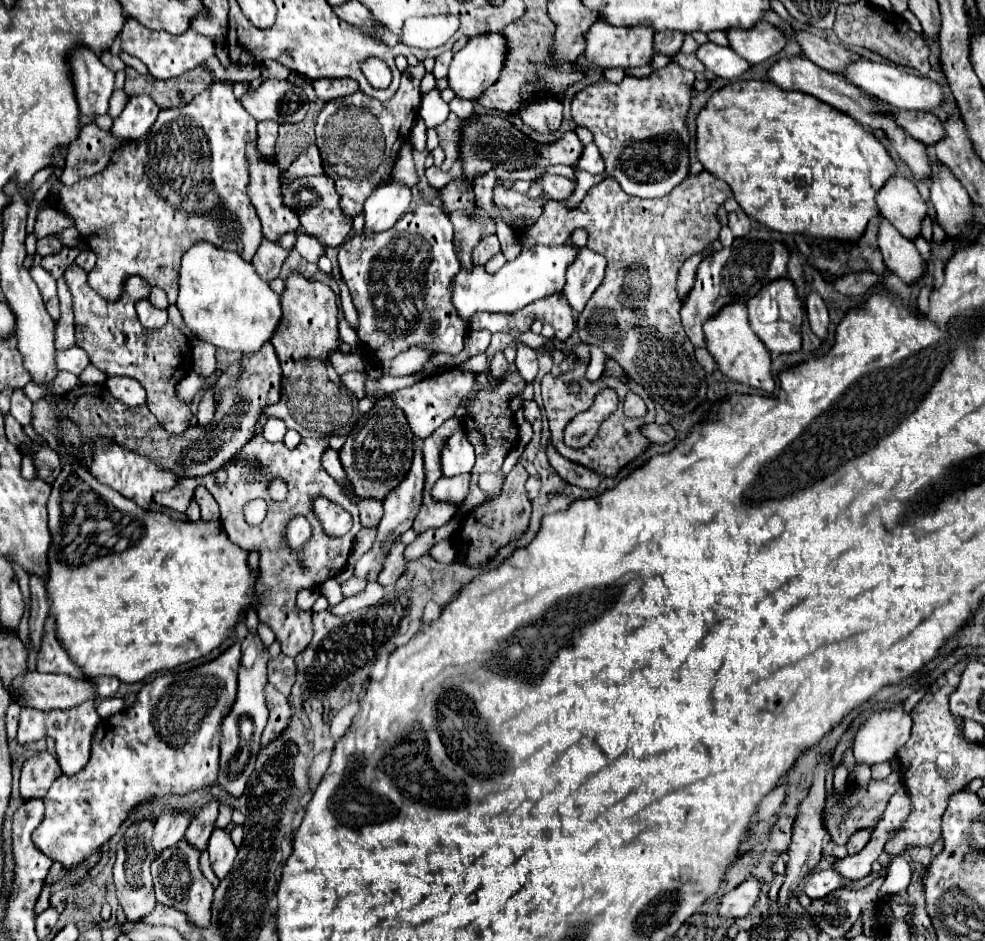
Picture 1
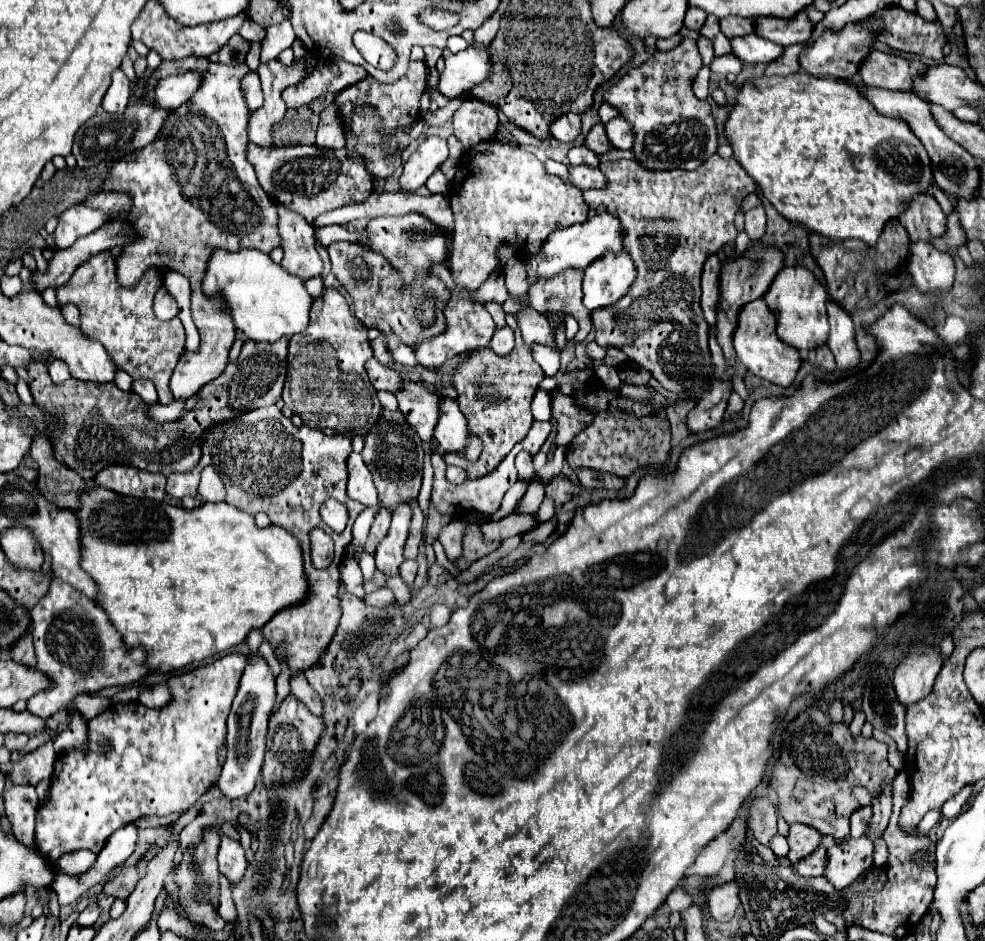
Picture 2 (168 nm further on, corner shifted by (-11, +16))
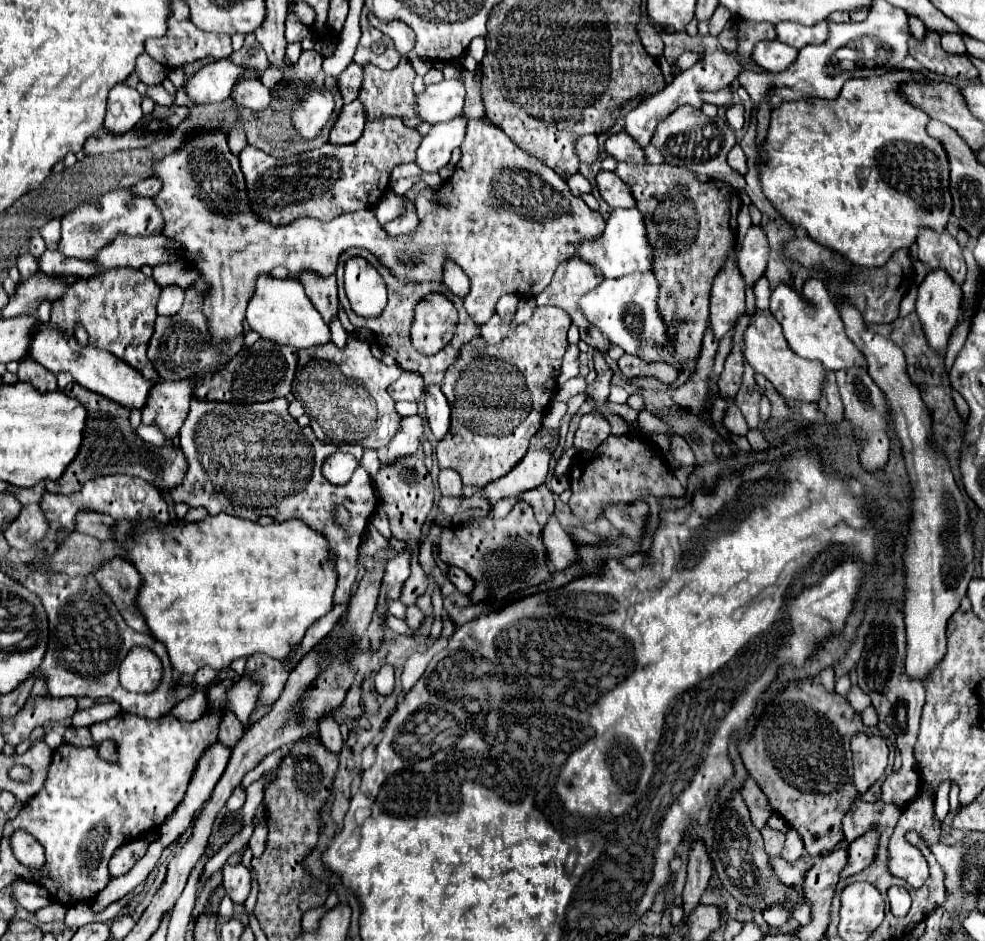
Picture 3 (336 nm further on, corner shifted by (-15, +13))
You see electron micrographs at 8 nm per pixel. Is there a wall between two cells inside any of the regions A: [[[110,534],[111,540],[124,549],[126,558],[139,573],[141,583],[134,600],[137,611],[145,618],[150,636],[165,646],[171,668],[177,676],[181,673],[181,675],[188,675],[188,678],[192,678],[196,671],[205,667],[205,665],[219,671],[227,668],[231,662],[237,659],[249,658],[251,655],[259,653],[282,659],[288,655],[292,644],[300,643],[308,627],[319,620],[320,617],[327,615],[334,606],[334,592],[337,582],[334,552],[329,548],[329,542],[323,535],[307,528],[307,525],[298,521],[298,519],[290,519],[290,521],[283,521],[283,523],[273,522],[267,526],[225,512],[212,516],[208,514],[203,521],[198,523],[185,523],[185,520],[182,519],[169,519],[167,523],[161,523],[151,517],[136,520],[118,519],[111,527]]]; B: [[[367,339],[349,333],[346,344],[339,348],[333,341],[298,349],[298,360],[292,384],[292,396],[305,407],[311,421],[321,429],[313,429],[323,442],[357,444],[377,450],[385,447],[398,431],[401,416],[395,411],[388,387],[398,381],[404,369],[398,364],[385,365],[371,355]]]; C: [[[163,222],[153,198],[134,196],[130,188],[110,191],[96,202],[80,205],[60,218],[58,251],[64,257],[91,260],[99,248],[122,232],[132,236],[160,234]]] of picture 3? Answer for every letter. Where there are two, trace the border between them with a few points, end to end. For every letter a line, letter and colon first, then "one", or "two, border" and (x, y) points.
A: one
B: one
C: one

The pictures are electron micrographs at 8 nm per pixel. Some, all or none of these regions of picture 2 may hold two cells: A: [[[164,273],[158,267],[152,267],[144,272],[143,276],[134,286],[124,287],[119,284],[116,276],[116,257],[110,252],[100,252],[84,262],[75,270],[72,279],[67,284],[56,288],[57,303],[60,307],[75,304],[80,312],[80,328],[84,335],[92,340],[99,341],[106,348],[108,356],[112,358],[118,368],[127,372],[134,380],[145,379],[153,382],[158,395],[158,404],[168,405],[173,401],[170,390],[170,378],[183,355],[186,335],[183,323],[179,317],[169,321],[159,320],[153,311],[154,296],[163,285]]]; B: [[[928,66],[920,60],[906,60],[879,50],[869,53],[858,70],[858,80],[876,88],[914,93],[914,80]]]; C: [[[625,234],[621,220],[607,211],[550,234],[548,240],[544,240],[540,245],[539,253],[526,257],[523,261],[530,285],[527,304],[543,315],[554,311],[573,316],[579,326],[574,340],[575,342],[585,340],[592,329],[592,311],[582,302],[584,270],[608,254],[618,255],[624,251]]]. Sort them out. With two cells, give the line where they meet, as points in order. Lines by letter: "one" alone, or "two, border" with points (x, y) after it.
A: one
B: one
C: two, border (583, 271), (581, 269), (568, 268), (559, 271), (548, 279), (539, 278), (530, 285)

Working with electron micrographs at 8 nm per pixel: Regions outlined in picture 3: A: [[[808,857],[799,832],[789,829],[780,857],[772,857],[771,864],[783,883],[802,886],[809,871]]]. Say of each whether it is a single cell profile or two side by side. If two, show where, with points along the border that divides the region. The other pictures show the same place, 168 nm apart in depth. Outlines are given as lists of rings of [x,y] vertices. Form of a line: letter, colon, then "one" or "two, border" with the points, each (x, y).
A: two, border (805, 855), (793, 861), (780, 857)

